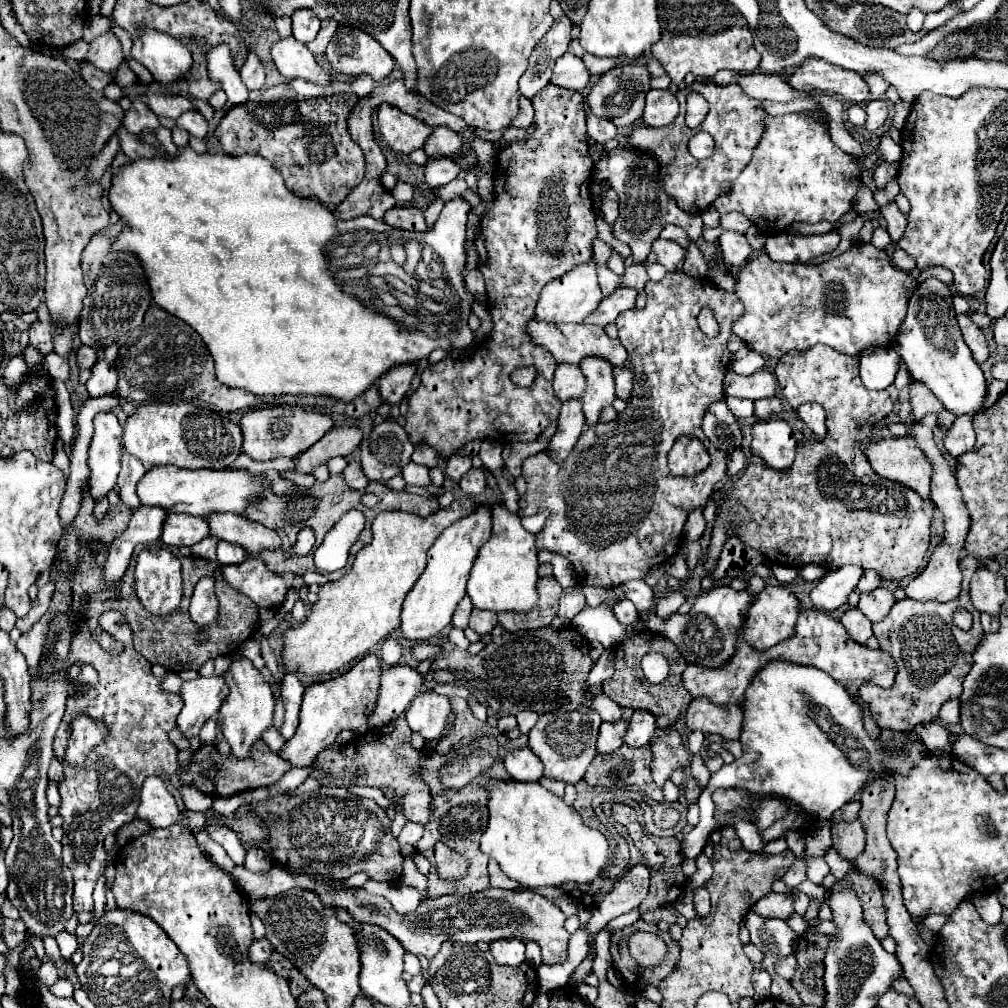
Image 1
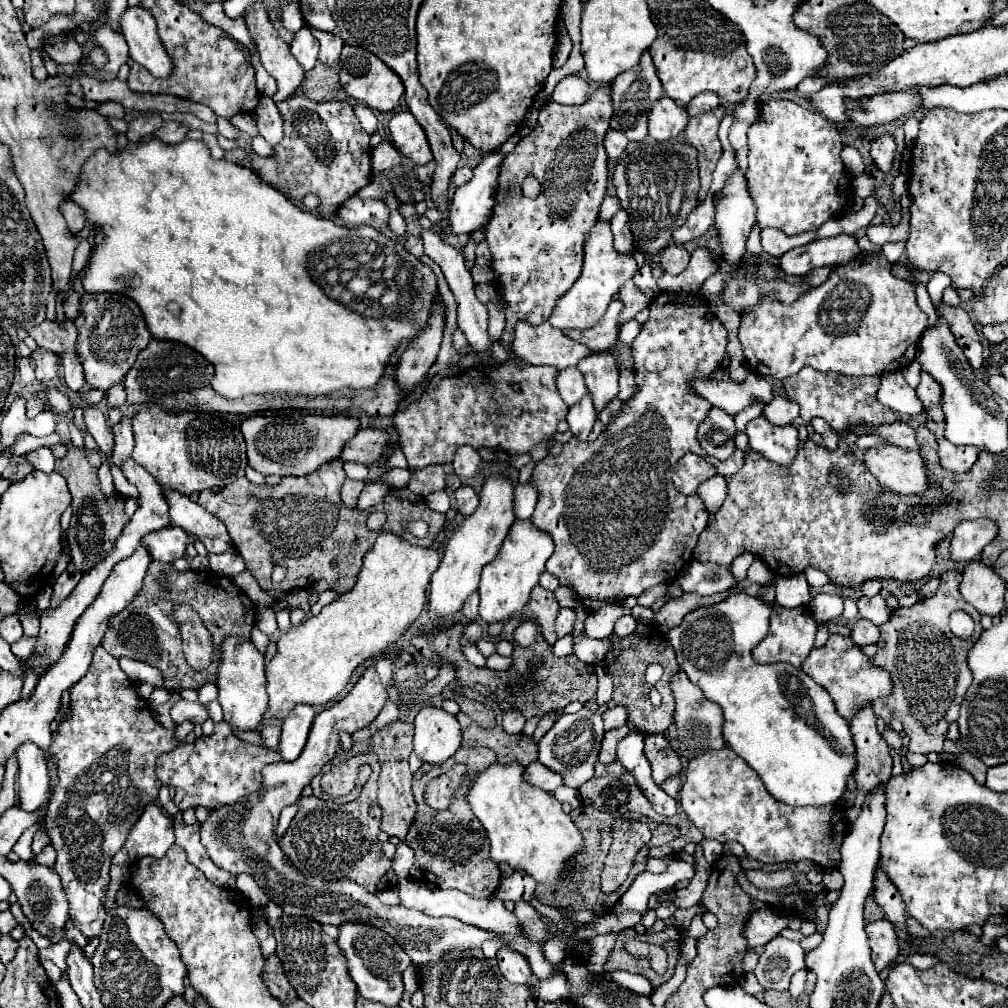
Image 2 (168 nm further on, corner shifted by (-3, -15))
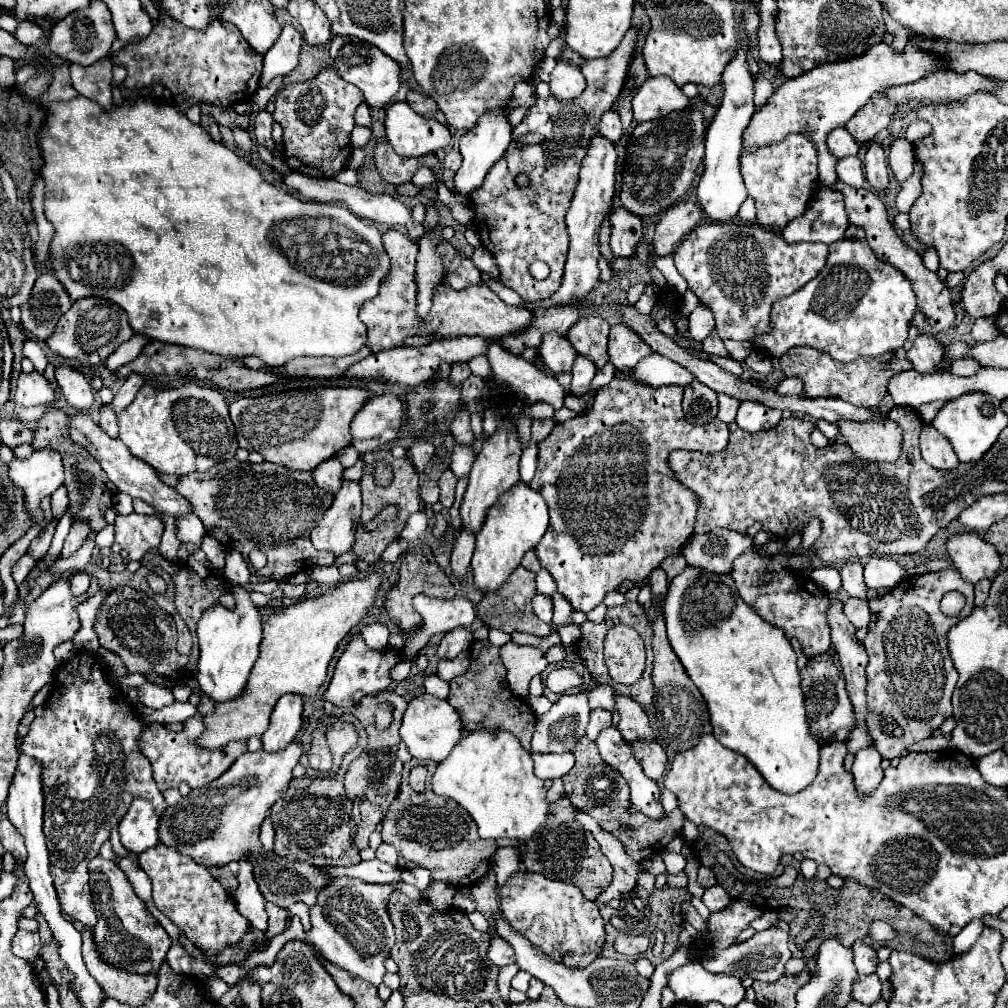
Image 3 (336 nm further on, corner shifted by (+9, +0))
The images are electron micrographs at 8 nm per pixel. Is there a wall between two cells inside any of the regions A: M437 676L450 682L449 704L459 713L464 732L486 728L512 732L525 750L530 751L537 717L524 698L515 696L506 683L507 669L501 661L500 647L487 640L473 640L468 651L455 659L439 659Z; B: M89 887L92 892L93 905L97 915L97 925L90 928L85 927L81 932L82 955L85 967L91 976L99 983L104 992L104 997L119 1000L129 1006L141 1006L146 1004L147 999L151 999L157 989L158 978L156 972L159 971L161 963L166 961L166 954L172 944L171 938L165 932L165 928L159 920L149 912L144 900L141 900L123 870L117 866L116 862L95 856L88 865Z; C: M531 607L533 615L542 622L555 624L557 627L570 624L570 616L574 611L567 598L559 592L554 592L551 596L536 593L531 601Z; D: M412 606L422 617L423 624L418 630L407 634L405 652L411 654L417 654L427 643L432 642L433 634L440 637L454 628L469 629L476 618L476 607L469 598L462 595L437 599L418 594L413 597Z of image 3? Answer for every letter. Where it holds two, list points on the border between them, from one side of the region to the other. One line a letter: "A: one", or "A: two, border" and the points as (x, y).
A: two, border (468, 651), (469, 662), (466, 670), (449, 681)
B: two, border (91, 928), (95, 947), (113, 966), (127, 968), (138, 974), (155, 973)
C: two, border (551, 596), (552, 609), (552, 622)
D: one

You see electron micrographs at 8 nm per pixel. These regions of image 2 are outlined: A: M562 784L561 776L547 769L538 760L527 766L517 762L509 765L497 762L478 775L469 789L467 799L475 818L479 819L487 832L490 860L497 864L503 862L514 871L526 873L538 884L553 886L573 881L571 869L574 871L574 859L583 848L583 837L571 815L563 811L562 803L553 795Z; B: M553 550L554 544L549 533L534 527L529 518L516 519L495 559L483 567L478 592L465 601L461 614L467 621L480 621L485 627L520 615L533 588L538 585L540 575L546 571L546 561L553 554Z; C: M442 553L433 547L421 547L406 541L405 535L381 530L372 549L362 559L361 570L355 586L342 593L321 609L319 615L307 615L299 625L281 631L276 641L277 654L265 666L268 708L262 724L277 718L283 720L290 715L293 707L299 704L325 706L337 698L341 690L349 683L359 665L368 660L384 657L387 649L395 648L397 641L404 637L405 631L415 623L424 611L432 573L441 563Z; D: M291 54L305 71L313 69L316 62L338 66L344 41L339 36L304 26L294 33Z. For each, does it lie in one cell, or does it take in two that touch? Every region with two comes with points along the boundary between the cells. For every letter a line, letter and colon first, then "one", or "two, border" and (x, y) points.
A: two, border (524, 766), (522, 778), (531, 786), (552, 794)
B: two, border (478, 592), (477, 613), (479, 620)
C: one
D: two, border (311, 28), (310, 32), (319, 44), (318, 61)

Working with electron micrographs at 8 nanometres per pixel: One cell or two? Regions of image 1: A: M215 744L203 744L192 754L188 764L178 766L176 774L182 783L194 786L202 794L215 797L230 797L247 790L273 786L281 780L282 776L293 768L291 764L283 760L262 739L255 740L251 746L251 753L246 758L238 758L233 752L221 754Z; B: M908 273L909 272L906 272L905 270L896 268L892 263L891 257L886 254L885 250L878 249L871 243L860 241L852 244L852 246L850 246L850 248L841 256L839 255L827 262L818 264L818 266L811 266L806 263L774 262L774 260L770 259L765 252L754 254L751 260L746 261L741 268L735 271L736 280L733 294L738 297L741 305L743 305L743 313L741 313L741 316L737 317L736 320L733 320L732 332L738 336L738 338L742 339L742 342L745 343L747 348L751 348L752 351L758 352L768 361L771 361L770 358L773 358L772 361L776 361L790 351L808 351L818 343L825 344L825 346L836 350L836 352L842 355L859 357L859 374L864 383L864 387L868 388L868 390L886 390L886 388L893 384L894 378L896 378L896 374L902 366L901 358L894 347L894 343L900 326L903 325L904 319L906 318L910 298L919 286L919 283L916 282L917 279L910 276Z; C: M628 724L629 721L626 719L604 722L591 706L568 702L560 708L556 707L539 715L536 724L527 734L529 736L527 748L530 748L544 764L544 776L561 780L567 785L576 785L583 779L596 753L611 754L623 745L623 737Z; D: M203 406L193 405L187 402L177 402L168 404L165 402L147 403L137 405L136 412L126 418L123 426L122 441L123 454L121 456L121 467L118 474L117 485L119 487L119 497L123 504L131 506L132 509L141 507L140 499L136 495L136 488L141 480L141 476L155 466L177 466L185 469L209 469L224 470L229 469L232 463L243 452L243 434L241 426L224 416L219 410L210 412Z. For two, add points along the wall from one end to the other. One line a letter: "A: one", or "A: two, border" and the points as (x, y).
A: one
B: two, border (893, 345), (867, 348), (858, 356)
C: two, border (602, 721), (599, 725), (596, 739), (597, 752)
D: two, border (123, 449), (134, 456), (146, 470)

